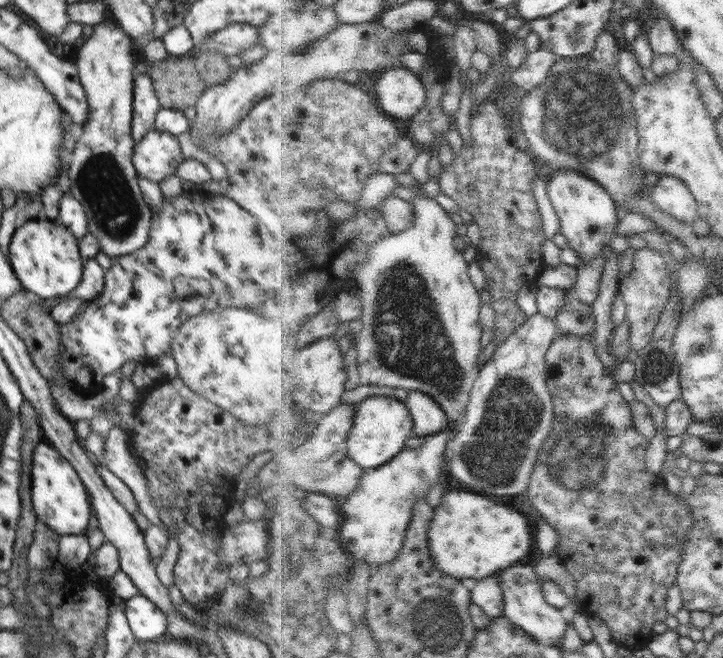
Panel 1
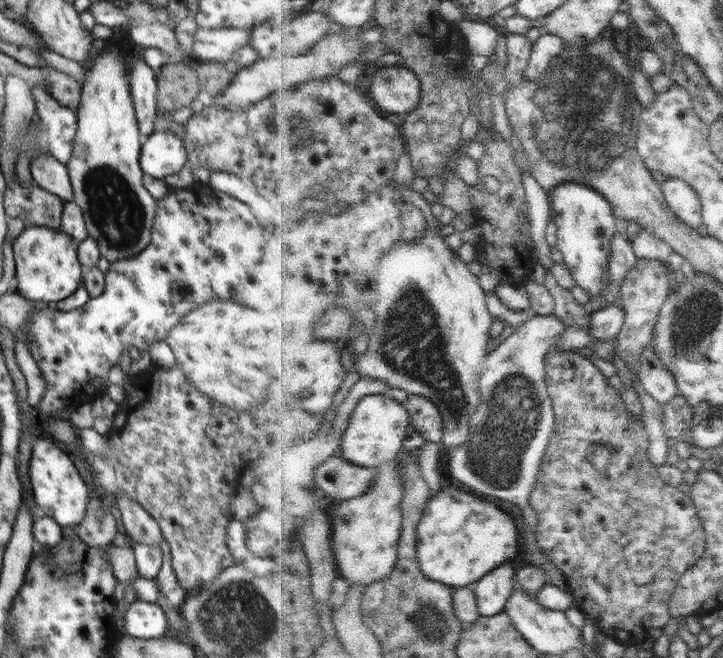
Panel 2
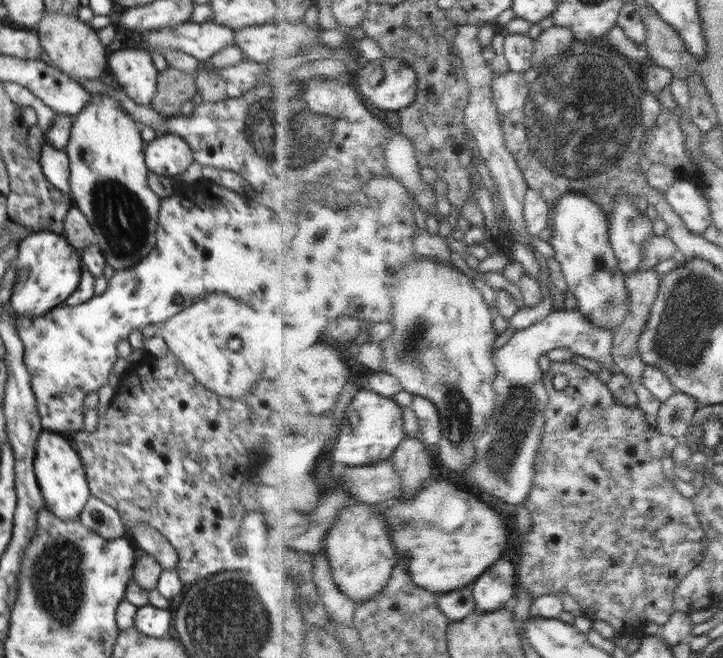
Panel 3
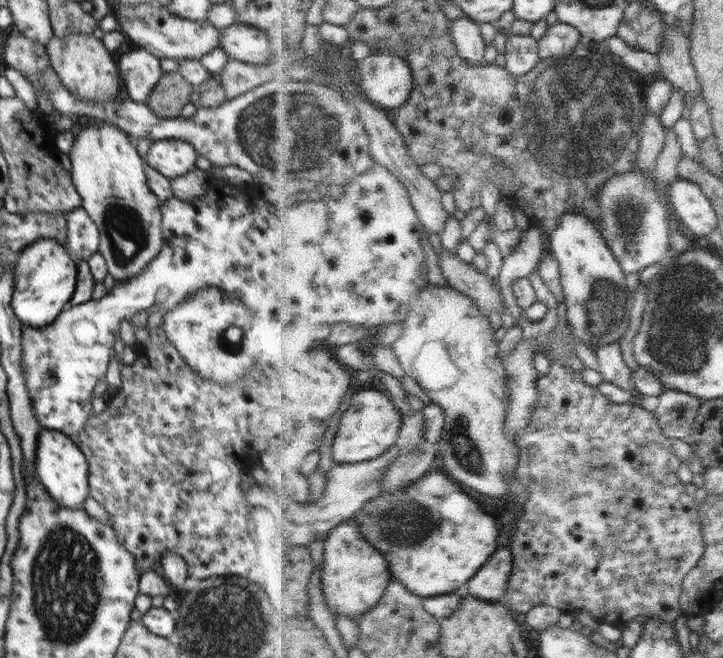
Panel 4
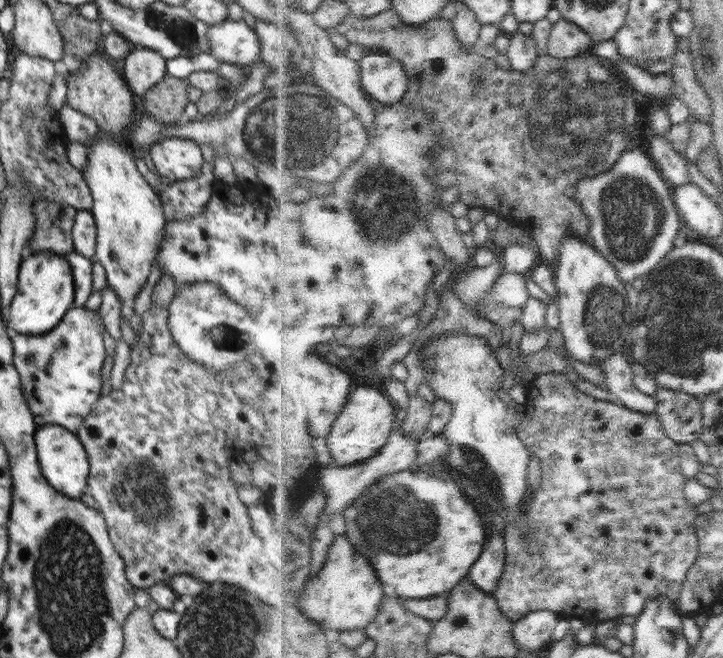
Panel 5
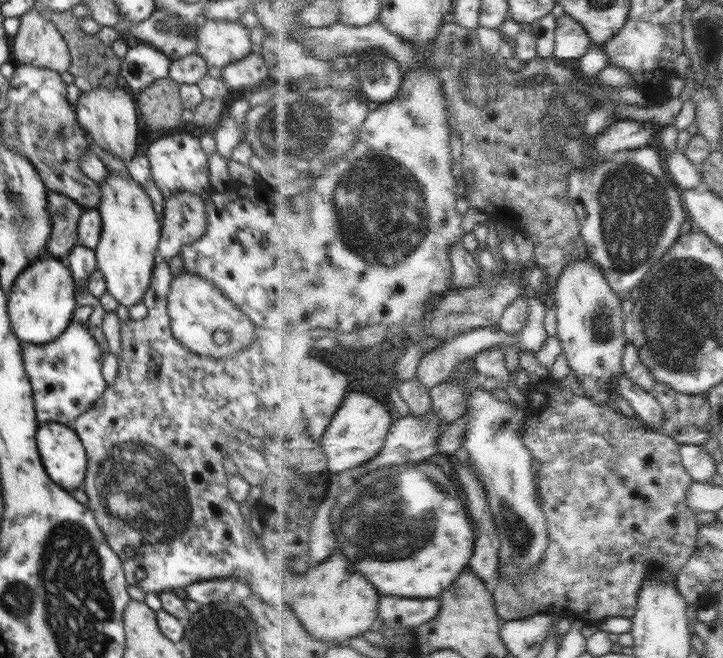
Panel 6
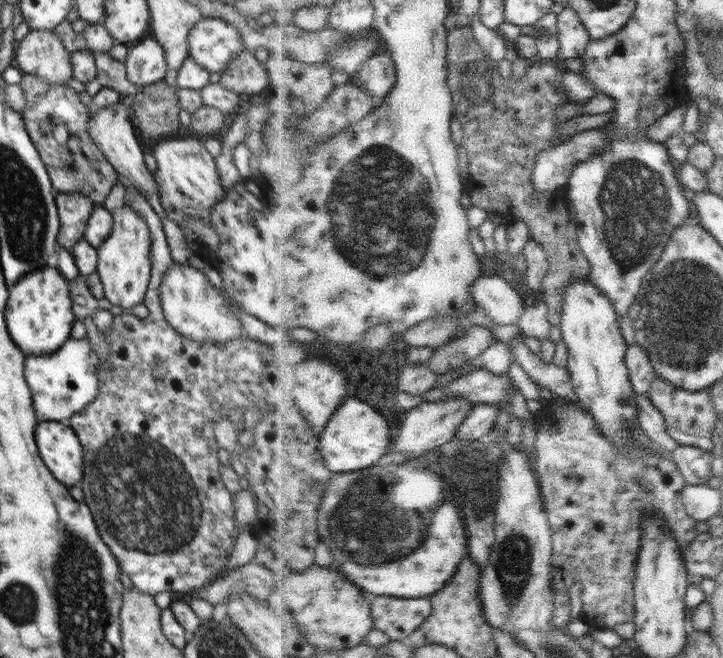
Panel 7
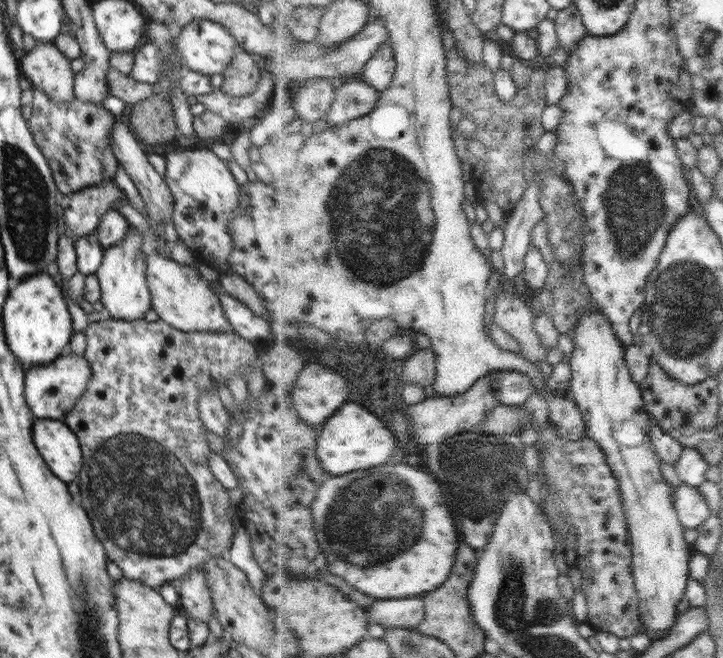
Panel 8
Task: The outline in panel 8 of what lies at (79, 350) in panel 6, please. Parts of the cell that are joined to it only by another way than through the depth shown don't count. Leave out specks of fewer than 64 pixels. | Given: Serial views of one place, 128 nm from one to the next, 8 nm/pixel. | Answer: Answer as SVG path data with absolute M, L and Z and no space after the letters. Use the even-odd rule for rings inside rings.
M65 352L48 365L28 369L25 372L25 398L34 418L62 421L78 402L78 398L87 391L91 377L90 363L86 361L86 356L78 357L70 352Z

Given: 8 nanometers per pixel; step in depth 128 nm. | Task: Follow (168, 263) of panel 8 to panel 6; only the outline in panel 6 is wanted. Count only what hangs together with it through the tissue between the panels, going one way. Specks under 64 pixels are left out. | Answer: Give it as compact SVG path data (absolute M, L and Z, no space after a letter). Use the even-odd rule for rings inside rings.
M184 271L172 276L167 294L167 311L173 336L190 352L210 358L232 358L244 350L254 334L251 318L244 314L224 293L200 275Z

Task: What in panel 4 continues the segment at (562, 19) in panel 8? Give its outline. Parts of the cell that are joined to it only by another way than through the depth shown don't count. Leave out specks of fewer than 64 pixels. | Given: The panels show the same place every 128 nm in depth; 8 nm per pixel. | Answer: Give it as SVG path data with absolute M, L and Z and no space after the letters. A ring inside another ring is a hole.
M558 21L540 40L541 58L543 60L571 55L583 39L582 31L577 26Z

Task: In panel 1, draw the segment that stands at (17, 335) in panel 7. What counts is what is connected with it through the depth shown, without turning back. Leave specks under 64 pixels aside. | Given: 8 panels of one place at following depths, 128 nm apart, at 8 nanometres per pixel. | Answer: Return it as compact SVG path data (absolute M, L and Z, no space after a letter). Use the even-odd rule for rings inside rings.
M30 219L14 231L9 245L10 264L25 292L36 299L66 296L81 281L83 260L79 241L67 228L52 220Z

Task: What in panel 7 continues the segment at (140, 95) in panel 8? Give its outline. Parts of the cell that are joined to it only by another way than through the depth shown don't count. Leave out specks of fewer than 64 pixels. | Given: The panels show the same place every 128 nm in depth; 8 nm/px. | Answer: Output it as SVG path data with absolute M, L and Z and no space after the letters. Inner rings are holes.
M91 52L95 58L97 78L86 82L86 91L92 97L105 86L116 90L123 99L128 100L140 90L127 77L125 64L116 60L110 54L102 52Z

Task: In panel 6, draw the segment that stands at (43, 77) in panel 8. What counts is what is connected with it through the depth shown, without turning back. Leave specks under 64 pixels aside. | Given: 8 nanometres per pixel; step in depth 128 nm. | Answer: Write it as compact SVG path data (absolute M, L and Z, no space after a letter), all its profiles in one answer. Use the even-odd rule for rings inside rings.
M35 7L19 17L19 31L14 36L12 52L22 64L49 68L58 74L71 67L67 42L51 20L46 20Z

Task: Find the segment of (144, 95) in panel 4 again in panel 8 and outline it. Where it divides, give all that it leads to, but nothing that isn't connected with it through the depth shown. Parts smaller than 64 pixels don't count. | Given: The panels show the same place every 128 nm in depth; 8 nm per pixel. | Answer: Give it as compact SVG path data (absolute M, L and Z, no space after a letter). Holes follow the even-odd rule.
M143 41L134 53L131 77L139 83L157 85L165 65L165 58L161 50L155 44Z

